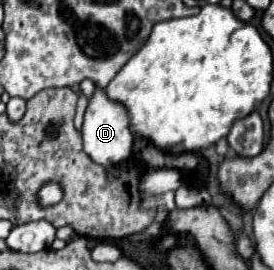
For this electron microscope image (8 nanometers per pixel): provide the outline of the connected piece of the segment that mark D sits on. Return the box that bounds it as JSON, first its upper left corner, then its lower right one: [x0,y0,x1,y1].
[82,88,132,166]

